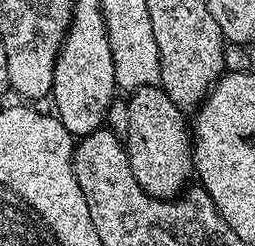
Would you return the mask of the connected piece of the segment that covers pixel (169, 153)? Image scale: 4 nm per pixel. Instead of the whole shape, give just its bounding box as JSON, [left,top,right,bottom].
[124,85,195,198]

